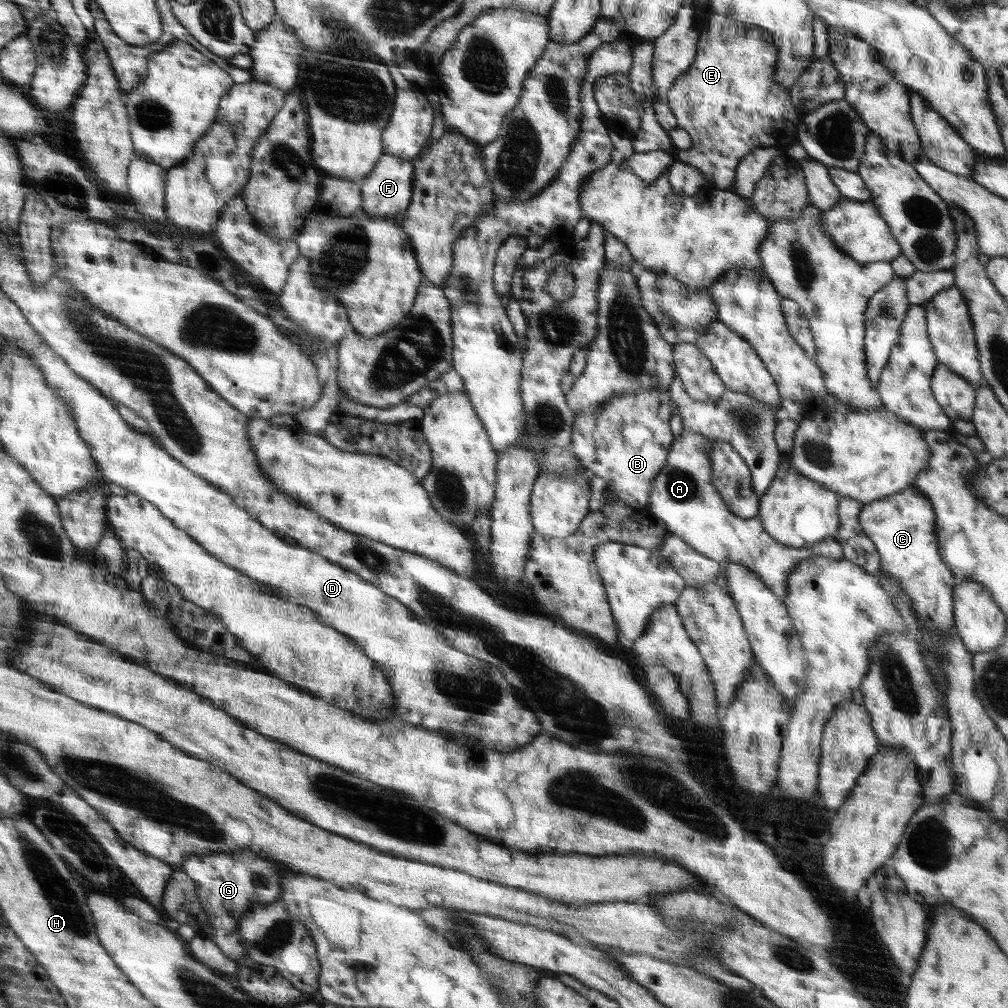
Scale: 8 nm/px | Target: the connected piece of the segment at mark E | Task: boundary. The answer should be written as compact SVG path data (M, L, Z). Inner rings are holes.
M714 14L710 17L710 23L701 31L692 65L683 70L667 90L665 100L675 113L678 128L686 129L692 139L692 146L686 150L681 149L675 160L698 167L706 177L706 184L731 188L735 184L740 162L747 154L766 147L776 147L783 152L789 145L798 142L802 116L795 110L789 90L775 84L778 54L778 47L756 25Z

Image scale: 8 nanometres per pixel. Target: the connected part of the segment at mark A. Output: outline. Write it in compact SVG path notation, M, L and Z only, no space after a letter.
M682 430L682 434L671 446L666 465L652 482L648 507L656 519L664 521L672 534L680 536L684 542L722 566L732 562L756 571L758 577L782 602L788 593L788 575L796 564L814 556L843 559L843 546L835 537L804 547L791 547L780 541L776 542L776 538L764 530L763 523L758 518L743 519L732 514L710 479L713 464L711 451L714 444L714 439L699 432Z

